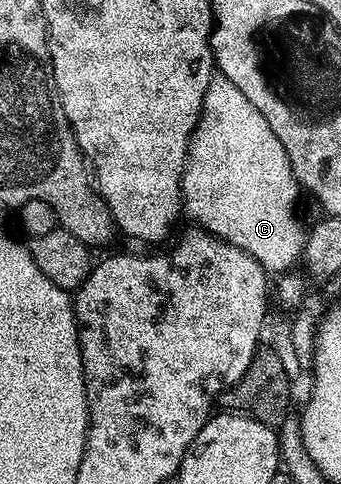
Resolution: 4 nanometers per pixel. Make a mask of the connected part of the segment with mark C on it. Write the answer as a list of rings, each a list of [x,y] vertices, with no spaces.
[[[215,72],[210,77],[209,90],[205,93],[205,103],[202,115],[198,119],[198,126],[194,129],[193,136],[190,137],[190,151],[186,158],[186,171],[182,175],[182,204],[185,216],[190,216],[194,220],[191,222],[211,233],[213,237],[217,237],[218,240],[240,247],[240,251],[252,255],[252,259],[256,259],[267,274],[282,275],[293,270],[290,268],[294,264],[299,264],[302,248],[306,246],[304,225],[302,229],[301,223],[298,222],[298,193],[300,194],[300,186],[298,180],[294,177],[288,155],[284,151],[280,139],[276,139],[276,131],[272,131],[272,127],[268,127],[268,119],[264,119],[264,115],[260,115],[260,111],[256,111],[256,107],[252,107],[252,103],[248,103],[247,96],[244,95],[244,91],[240,91],[240,87],[236,87],[236,83],[232,83],[223,73]]]

